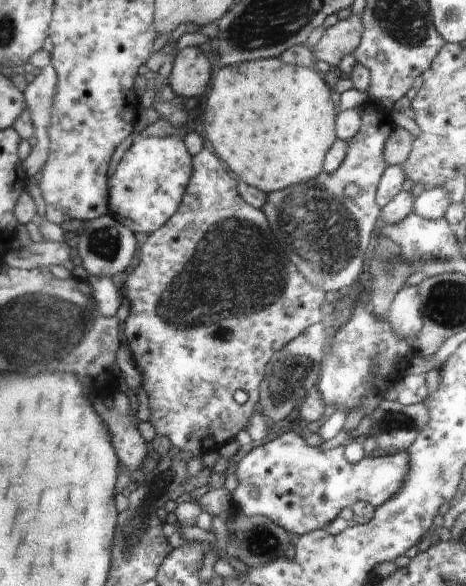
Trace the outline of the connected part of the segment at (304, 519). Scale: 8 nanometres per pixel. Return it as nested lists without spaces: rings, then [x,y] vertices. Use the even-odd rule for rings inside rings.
[[[286,431],[274,441],[252,449],[236,465],[238,487],[231,493],[232,507],[248,516],[268,517],[276,526],[303,535],[326,527],[344,507],[354,503],[365,502],[378,508],[401,489],[407,478],[407,451],[382,457],[364,456],[358,463],[348,463],[343,451],[343,445],[322,451],[308,445],[299,434]],[[252,489],[258,489],[254,498],[250,495]]]

